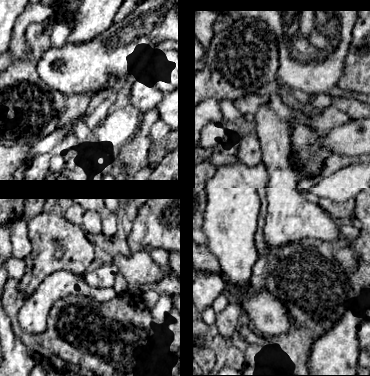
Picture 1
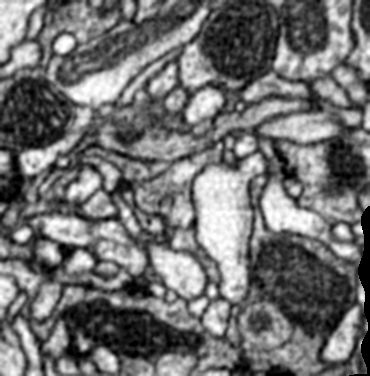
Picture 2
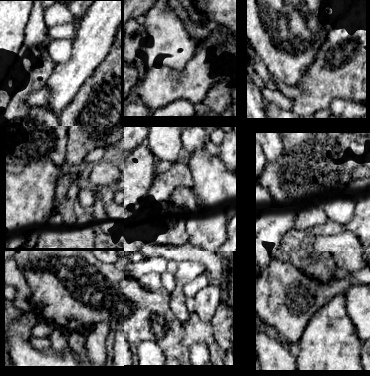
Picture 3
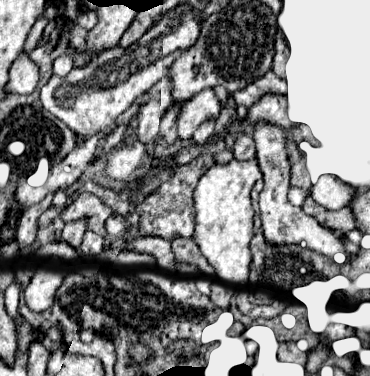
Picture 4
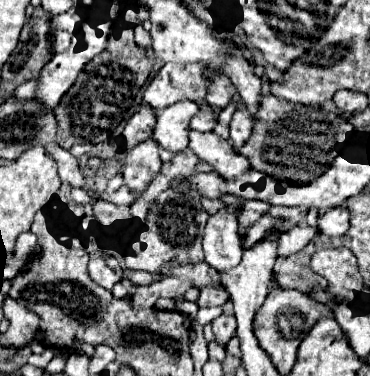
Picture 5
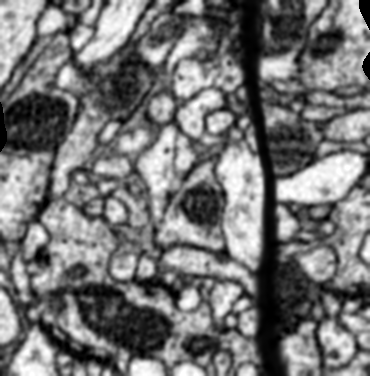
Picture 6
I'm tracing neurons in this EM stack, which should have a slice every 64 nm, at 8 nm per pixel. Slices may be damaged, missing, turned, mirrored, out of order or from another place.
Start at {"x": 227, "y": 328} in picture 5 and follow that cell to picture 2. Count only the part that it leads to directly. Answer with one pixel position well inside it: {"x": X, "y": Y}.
{"x": 215, "y": 320}

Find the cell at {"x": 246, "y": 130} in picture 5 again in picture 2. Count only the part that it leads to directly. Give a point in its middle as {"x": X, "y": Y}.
{"x": 247, "y": 143}

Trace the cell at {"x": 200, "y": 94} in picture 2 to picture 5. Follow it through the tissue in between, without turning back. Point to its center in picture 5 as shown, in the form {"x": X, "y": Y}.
{"x": 172, "y": 126}

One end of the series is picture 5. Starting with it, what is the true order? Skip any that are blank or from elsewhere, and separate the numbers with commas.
5, 3, 6, 1, 4, 2

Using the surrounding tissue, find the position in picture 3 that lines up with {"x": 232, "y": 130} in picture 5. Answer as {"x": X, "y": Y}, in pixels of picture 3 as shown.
{"x": 223, "y": 145}

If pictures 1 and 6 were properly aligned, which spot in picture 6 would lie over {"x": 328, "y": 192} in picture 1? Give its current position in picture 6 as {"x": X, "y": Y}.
{"x": 305, "y": 196}

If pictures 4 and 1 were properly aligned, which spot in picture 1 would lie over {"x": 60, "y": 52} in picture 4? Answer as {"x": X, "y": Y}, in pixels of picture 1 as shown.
{"x": 57, "y": 23}

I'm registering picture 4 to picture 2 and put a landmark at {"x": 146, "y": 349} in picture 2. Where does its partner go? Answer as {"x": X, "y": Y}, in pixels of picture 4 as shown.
{"x": 151, "y": 322}

